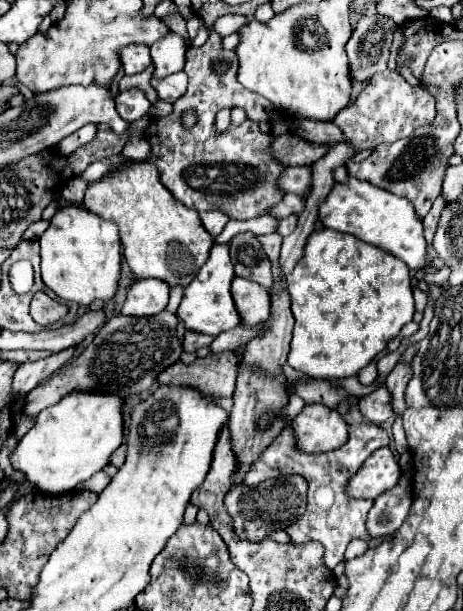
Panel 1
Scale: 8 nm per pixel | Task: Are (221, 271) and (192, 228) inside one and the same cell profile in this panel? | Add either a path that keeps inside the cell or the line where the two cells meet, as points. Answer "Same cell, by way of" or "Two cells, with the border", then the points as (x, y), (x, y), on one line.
Two cells, with the border (185, 288), (196, 278), (197, 272), (200, 272), (202, 265), (208, 260), (210, 249), (215, 242)

